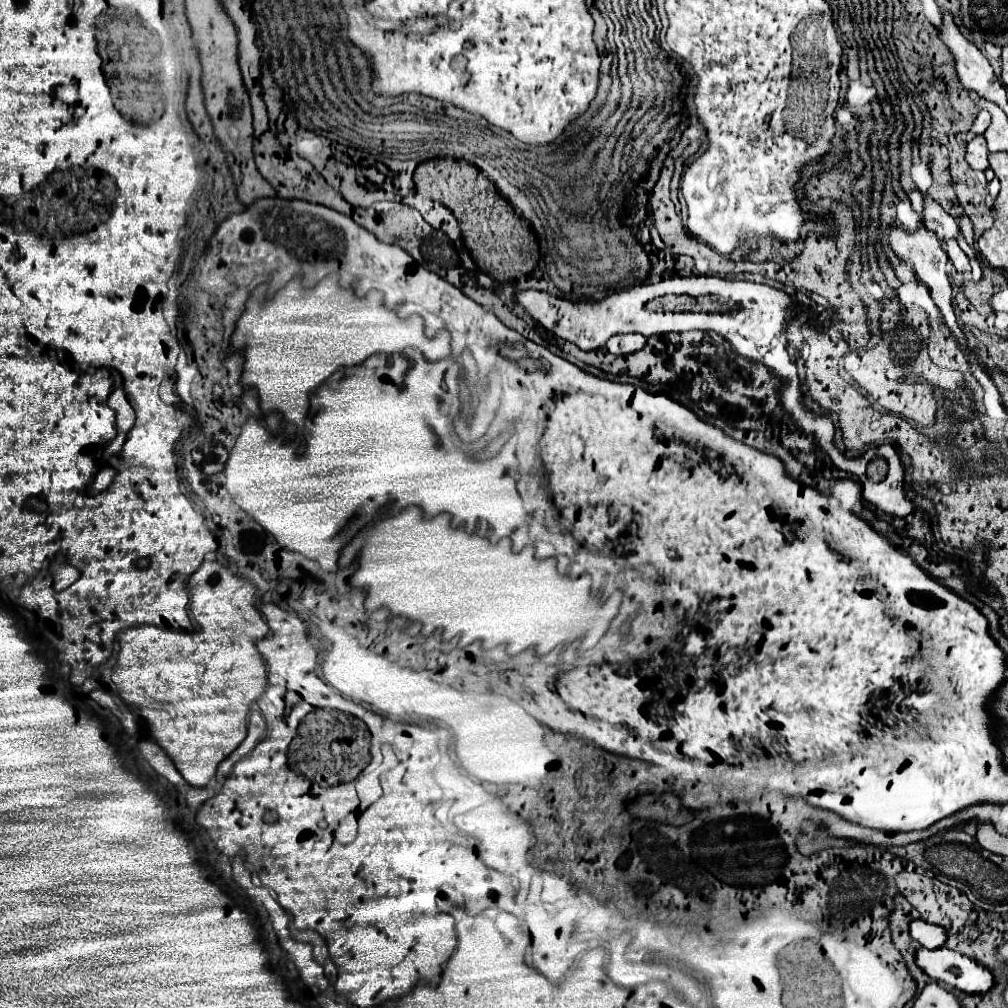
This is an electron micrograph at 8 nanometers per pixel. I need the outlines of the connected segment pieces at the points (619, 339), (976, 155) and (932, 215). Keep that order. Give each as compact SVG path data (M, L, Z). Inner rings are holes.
M639 333L615 335L615 337L609 339L607 349L609 349L609 353L623 357L623 355L631 355L631 353L641 351L645 347L645 343L647 343L647 339L643 335L639 335Z
M983 135L971 137L969 143L967 143L967 155L965 155L969 167L975 169L975 171L985 171L989 167L987 155L989 155L989 151L987 151L987 145L985 145L985 137Z
M923 193L921 197L923 197L923 225L935 231L939 239L953 239L959 231L955 219L949 213L945 213L941 205L927 193Z

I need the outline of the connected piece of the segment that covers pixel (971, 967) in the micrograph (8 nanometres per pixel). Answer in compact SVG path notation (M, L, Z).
M947 947L939 949L915 949L917 965L935 981L953 987L955 991L963 993L985 993L991 989L991 973L969 957L955 953Z

